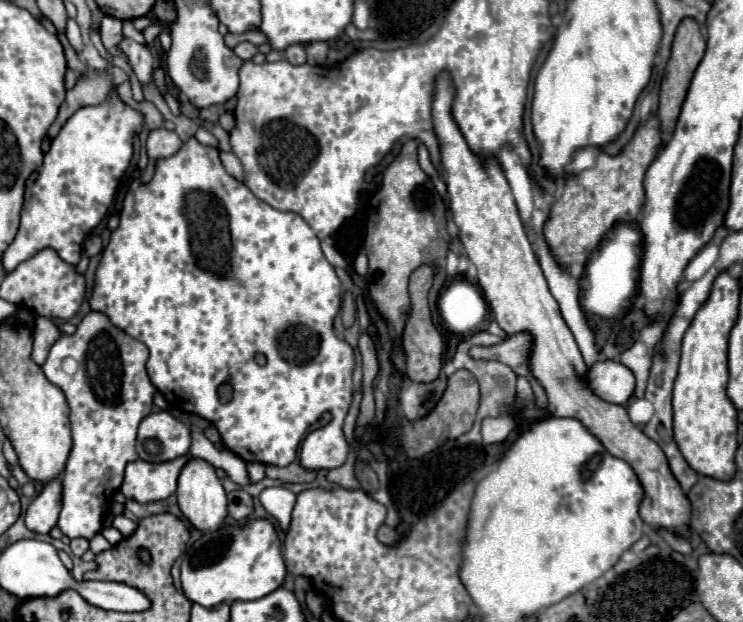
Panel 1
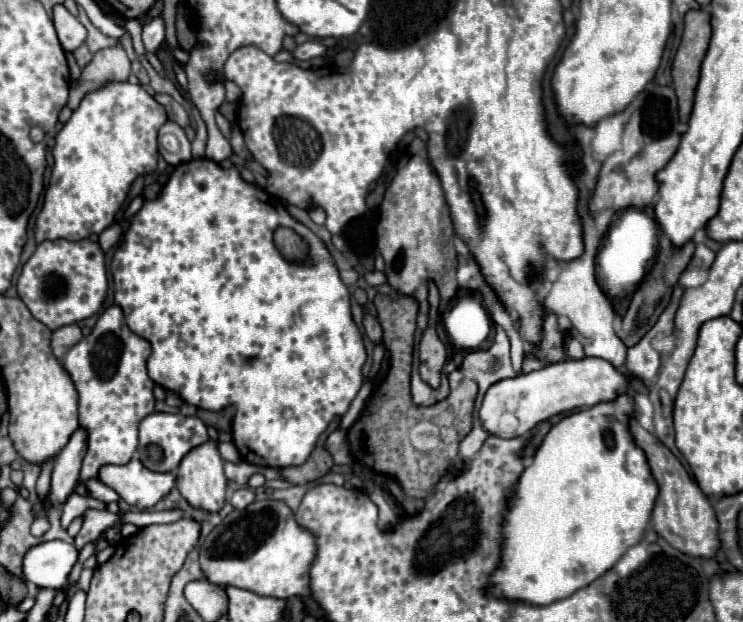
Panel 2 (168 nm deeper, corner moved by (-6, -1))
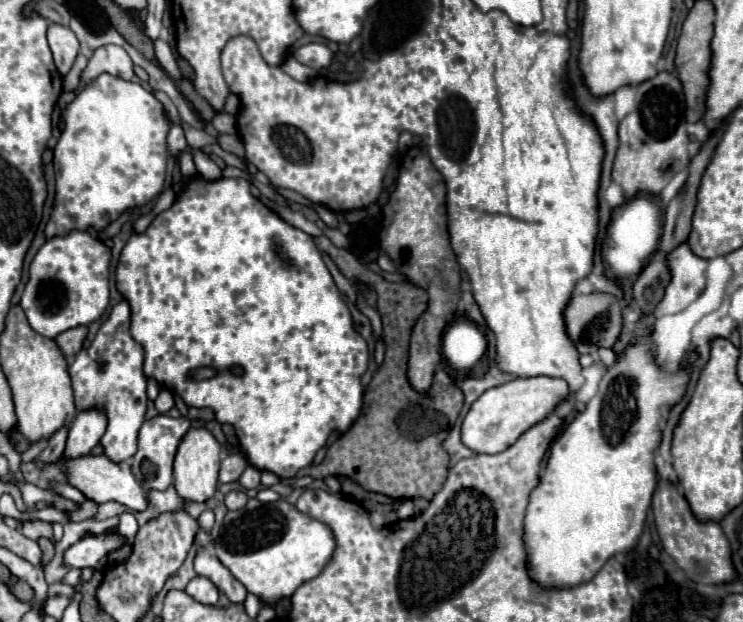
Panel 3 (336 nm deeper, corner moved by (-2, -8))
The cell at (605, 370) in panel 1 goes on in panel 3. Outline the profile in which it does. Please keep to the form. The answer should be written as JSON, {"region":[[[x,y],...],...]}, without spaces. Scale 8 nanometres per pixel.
{"region":[[[514,378],[502,386],[484,392],[468,410],[460,438],[476,454],[498,454],[512,446],[530,426],[542,422],[564,398],[568,396],[568,384],[562,378]]]}

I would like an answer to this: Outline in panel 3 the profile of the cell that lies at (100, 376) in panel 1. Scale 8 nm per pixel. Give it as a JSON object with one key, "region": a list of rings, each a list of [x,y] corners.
{"region":[[[120,300],[108,320],[100,326],[90,348],[80,350],[74,364],[68,368],[72,378],[74,402],[78,410],[98,406],[108,416],[108,428],[100,444],[112,462],[128,460],[136,452],[138,430],[146,414],[146,376],[144,376],[144,350],[130,336],[130,304]]]}

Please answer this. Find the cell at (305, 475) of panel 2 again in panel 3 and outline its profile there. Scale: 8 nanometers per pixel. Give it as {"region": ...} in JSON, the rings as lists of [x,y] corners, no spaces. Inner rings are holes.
{"region":[[[332,250],[332,258],[338,268],[360,282],[366,282],[378,292],[378,302],[384,300],[384,340],[386,356],[374,374],[370,386],[364,394],[364,406],[358,420],[348,432],[344,432],[336,442],[330,444],[326,458],[318,466],[308,466],[308,476],[326,478],[326,476],[346,476],[358,482],[368,492],[378,492],[390,498],[426,498],[430,500],[444,484],[448,474],[448,454],[442,448],[444,438],[452,430],[456,416],[462,408],[464,394],[462,390],[448,380],[444,370],[436,372],[436,384],[428,392],[416,392],[406,378],[408,362],[408,342],[412,326],[418,316],[426,310],[428,294],[424,288],[414,286],[412,282],[386,282],[382,276],[360,266],[358,260],[350,260],[348,250]],[[448,382],[450,382],[450,400],[448,400]],[[442,392],[442,394],[438,394]],[[434,408],[434,416],[432,416]],[[358,476],[358,478],[356,478]]]}

